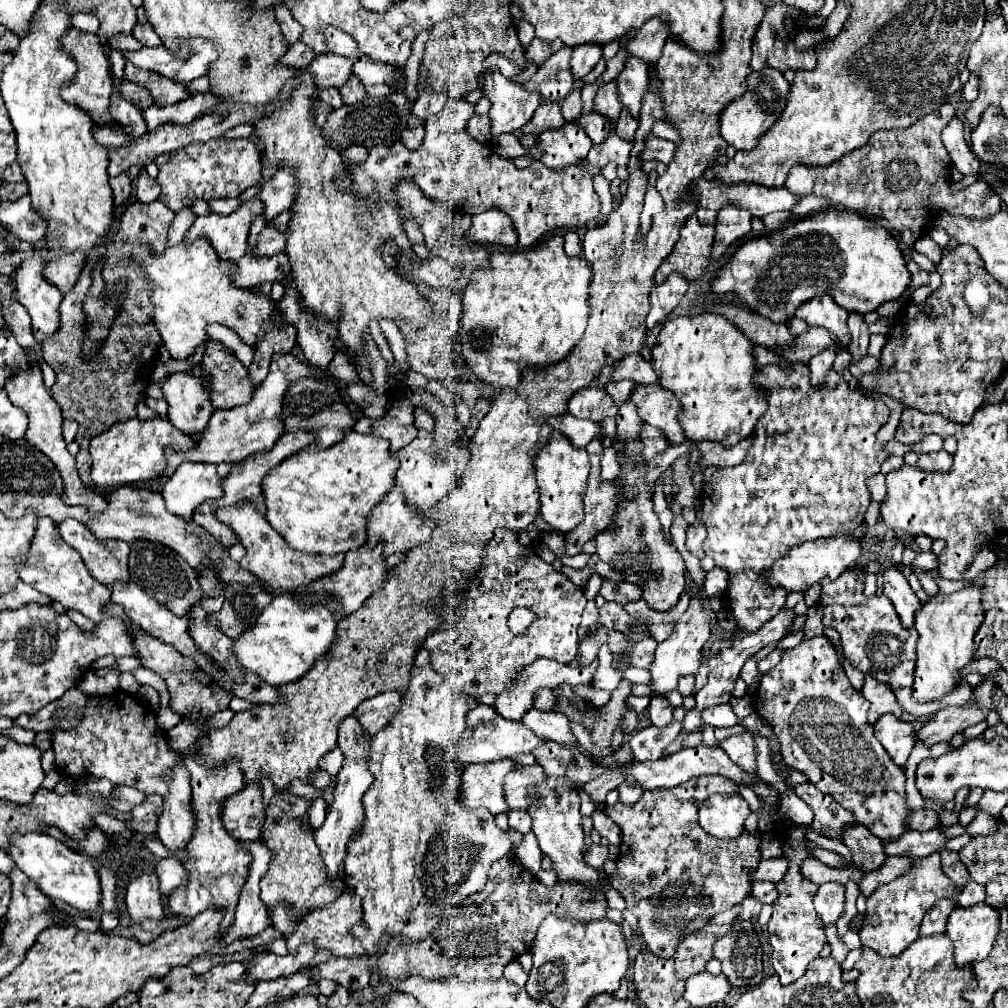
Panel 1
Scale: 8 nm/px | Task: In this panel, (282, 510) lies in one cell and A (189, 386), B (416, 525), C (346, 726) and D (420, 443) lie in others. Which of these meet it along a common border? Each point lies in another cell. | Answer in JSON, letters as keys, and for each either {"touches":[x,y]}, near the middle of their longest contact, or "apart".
{"A":"apart","B":{"touches":[373,509]},"C":"apart","D":{"touches":[396,472]}}

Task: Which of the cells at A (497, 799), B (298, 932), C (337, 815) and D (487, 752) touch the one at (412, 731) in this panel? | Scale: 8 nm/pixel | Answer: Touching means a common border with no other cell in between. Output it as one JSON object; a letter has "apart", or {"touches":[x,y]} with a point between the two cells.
{"A":{"touches":[472,808]},"B":{"touches":[359,924]},"C":{"touches":[361,819]},"D":{"touches":[462,734]}}

